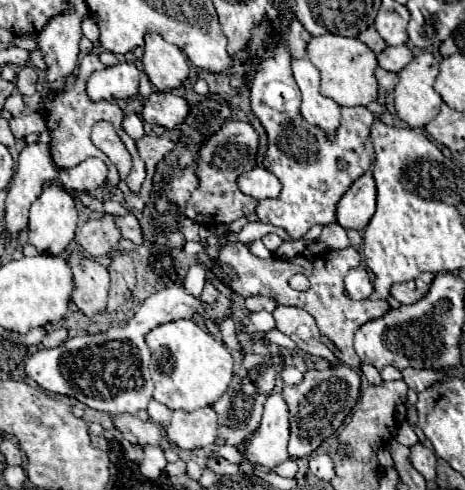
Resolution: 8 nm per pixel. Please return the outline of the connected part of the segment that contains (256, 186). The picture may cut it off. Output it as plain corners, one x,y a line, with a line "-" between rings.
255,167
239,177
239,189
255,199
275,199
281,193
281,183
265,167

